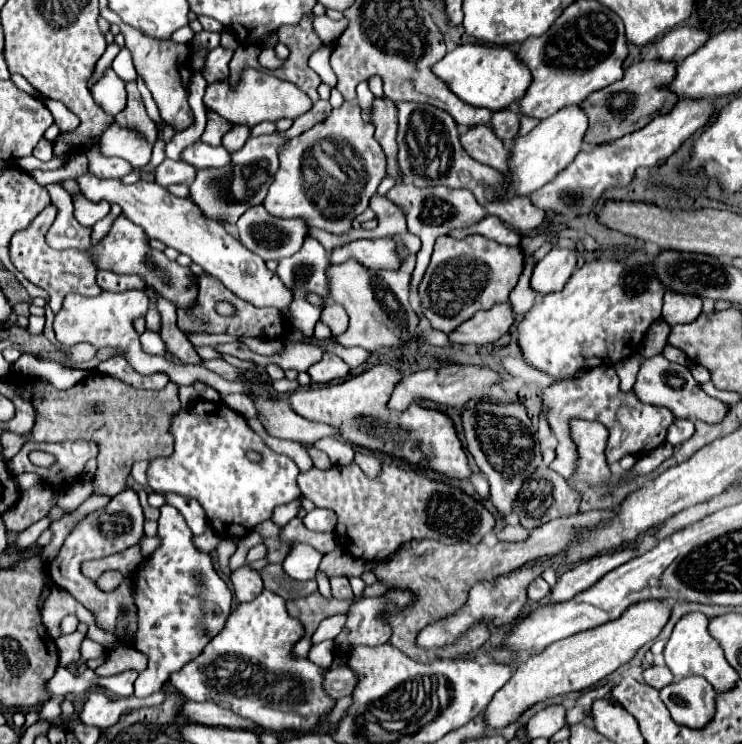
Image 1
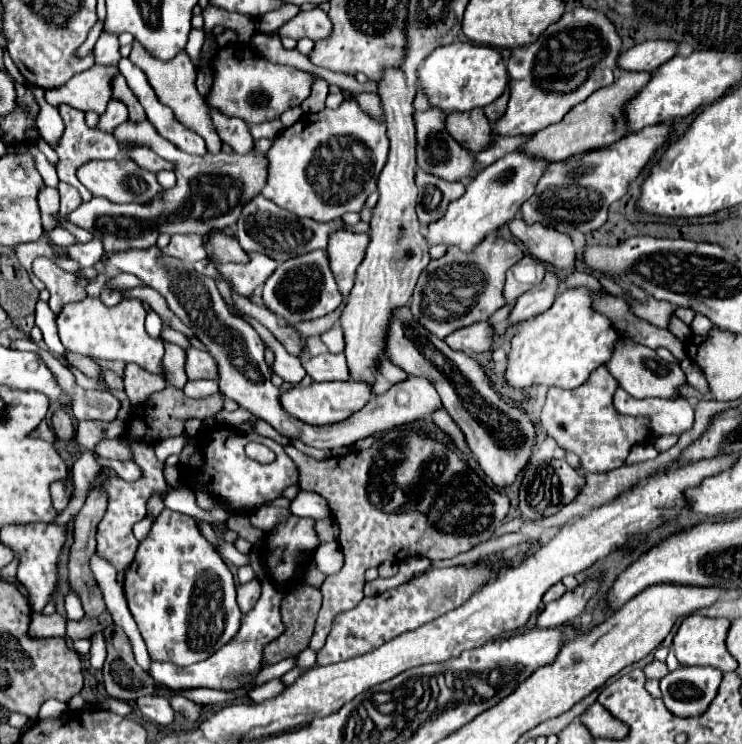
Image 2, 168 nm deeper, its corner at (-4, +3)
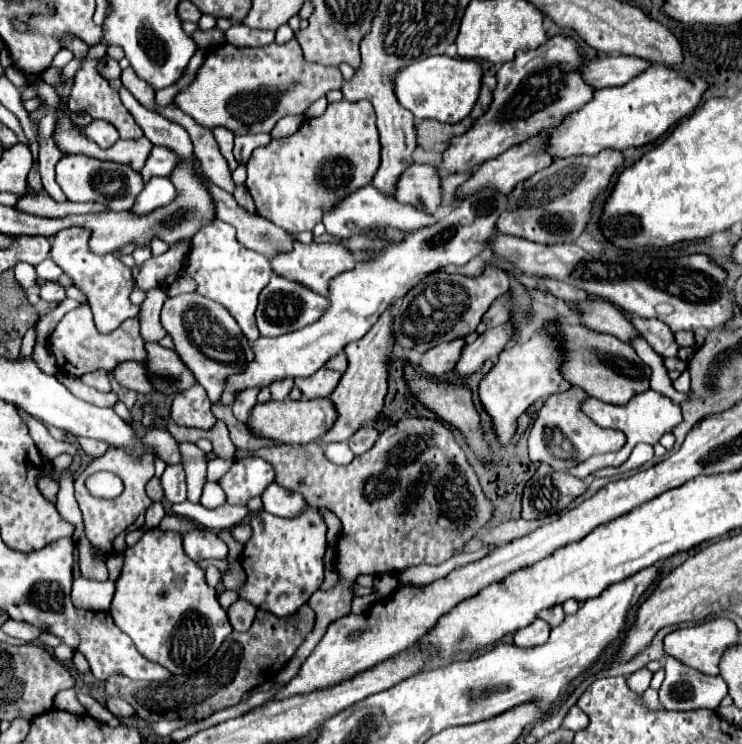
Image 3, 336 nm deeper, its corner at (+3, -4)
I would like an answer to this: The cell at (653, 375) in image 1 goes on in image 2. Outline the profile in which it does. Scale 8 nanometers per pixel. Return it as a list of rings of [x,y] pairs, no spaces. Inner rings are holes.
[[[620,338],[620,344],[616,344],[616,352],[612,354],[612,360],[606,364],[606,368],[612,372],[612,376],[616,376],[618,384],[634,398],[682,398],[678,388],[686,384],[686,374],[680,364],[662,360],[652,348],[634,344],[630,342],[630,338]]]

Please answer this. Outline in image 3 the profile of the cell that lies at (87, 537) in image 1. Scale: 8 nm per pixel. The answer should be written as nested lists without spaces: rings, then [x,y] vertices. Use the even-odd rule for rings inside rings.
[[[109,449],[105,453],[105,457],[91,461],[85,471],[81,471],[75,477],[75,499],[79,501],[81,513],[83,513],[83,525],[85,525],[85,535],[87,539],[101,547],[105,553],[123,553],[125,545],[117,545],[117,537],[121,533],[127,531],[135,531],[141,529],[145,523],[145,511],[151,507],[151,499],[145,493],[145,485],[153,479],[155,475],[155,465],[153,459],[145,459],[145,463],[133,463],[133,459],[129,459],[129,455],[121,455],[121,451],[113,451]],[[97,471],[113,471],[117,475],[121,475],[123,481],[124,491],[117,497],[117,499],[95,499],[89,495],[87,487],[85,487],[85,479]]]

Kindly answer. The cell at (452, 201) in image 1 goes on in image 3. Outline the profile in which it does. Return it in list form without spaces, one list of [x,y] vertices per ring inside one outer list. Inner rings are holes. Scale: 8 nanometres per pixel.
[[[411,163],[399,177],[395,187],[395,199],[435,213],[441,203],[441,179],[433,165]]]

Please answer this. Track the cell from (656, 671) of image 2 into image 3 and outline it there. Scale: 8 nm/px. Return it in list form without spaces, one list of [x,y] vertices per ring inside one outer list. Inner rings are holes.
[[[641,669],[641,671],[637,671],[637,673],[633,673],[633,675],[627,677],[627,685],[629,685],[629,689],[633,693],[639,693],[641,695],[643,691],[649,689],[651,677],[653,677],[653,673],[649,669]]]

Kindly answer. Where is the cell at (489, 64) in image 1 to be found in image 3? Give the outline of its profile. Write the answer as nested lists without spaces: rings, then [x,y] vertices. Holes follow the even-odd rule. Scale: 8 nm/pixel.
[[[435,55],[401,67],[393,77],[397,101],[413,113],[415,119],[435,119],[441,123],[459,123],[471,113],[481,89],[481,67],[477,61]]]

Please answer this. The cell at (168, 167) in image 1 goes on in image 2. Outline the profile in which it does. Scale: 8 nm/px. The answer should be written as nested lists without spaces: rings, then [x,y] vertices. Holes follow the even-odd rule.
[[[134,148],[134,150],[130,152],[130,156],[132,156],[132,160],[134,160],[140,168],[144,168],[144,170],[148,170],[148,172],[174,170],[174,164],[170,164],[168,160],[152,154],[148,148]]]

